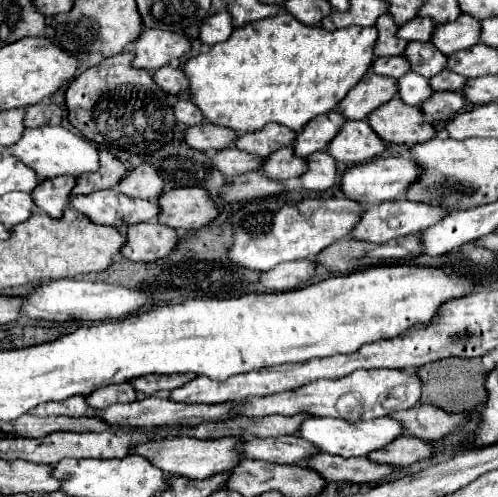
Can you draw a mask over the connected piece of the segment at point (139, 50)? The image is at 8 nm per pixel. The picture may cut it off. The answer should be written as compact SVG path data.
M144 29L140 39L132 45L136 59L132 61L134 67L156 71L168 65L172 59L184 57L192 43L186 35L164 31L164 29Z

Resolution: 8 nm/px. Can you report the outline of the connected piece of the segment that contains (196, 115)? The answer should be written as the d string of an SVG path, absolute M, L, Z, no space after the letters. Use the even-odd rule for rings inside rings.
M180 99L180 101L174 105L174 109L176 109L176 119L182 121L182 123L186 123L188 127L200 125L200 123L206 121L206 117L200 113L200 109L196 109L196 105L194 105L192 101Z

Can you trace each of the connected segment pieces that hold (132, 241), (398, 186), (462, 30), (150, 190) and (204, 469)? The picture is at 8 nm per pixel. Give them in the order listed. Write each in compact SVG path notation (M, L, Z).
M158 221L136 223L128 227L128 243L122 247L122 255L132 261L150 263L166 257L178 241L180 237L172 227Z
M378 157L348 169L342 177L342 191L348 199L354 199L366 207L382 205L384 201L402 197L408 191L408 185L420 179L420 175L422 175L422 169L412 161L412 157L386 157L386 159Z
M460 15L452 23L436 25L436 31L432 35L432 43L444 53L452 55L460 49L468 49L480 41L480 29L482 23L474 19L472 15Z
M142 163L140 167L128 171L120 181L120 193L128 197L158 201L162 191L164 191L164 181L148 163Z
M172 437L172 439L160 439L160 441L148 441L142 445L132 447L132 455L146 457L152 465L162 469L166 475L184 475L192 479L206 479L214 473L222 473L232 469L242 457L238 453L238 443L242 439L238 437L222 437L222 439L208 439L198 441L194 437Z

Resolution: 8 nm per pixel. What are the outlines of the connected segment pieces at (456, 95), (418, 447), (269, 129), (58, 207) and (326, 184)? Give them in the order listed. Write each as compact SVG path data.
M438 91L426 103L422 103L422 111L434 121L444 121L460 113L466 105L468 101L460 91Z
M400 435L396 437L396 441L392 441L392 445L386 445L384 449L378 449L376 453L370 453L368 459L374 463L382 463L382 465L394 465L394 467L406 467L412 465L406 459L428 459L432 455L432 445L416 439L412 435Z
M266 125L260 131L240 135L236 139L236 147L260 157L268 157L276 149L282 149L284 145L288 147L294 145L294 141L296 133L292 133L292 129L284 129L284 125Z
M72 175L46 179L32 193L34 203L42 211L46 211L50 217L60 219L64 215L64 209L68 207L68 201L72 199L72 187L74 185L76 185L76 177L72 177Z
M326 151L312 153L312 157L308 157L308 171L302 175L302 185L310 191L328 191L336 185L336 173L334 157Z

